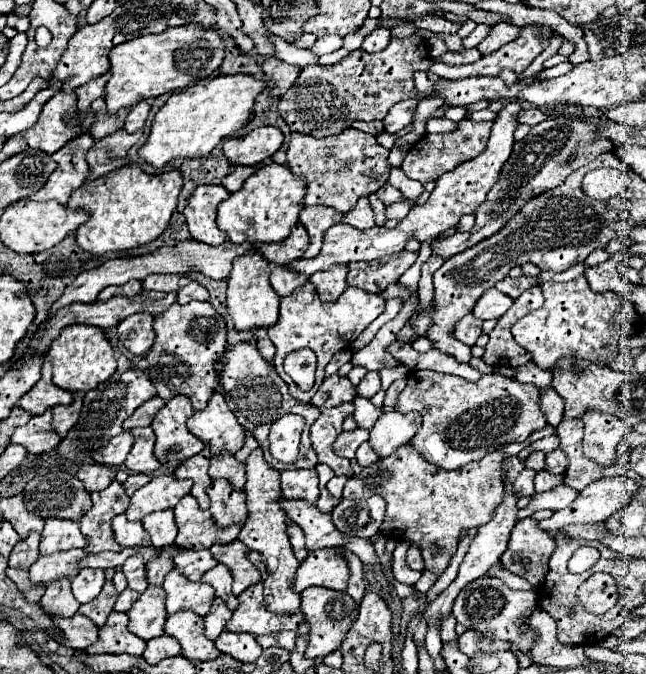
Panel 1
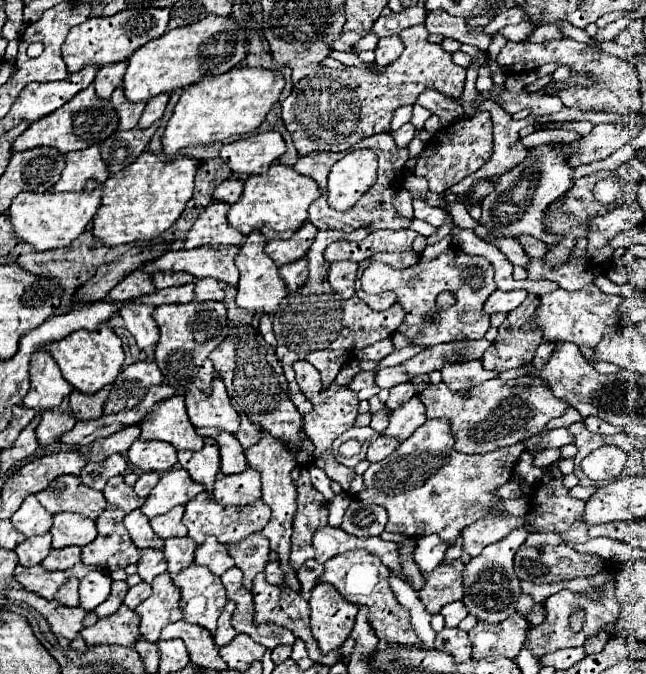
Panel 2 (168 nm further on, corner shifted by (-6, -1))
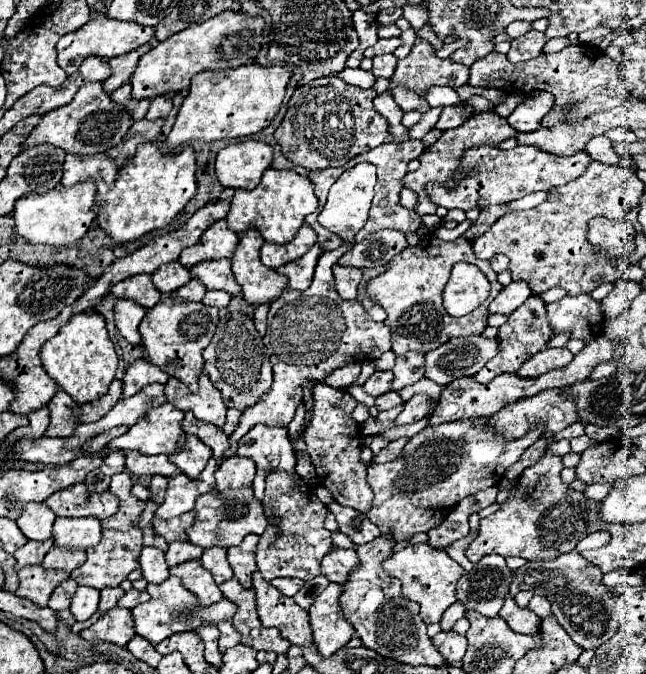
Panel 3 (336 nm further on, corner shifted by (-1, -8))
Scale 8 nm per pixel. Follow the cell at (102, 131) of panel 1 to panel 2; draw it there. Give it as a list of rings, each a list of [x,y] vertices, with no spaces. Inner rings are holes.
[[[120,88],[114,90],[114,94],[110,96],[110,102],[112,102],[112,106],[114,106],[116,114],[118,114],[118,130],[132,130],[132,128],[136,128],[138,118],[140,118],[140,114],[142,114],[146,104],[144,102],[134,102],[134,104],[128,102]]]

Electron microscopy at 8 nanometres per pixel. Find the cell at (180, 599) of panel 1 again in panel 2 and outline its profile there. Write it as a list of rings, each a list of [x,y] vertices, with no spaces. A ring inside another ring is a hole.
[[[192,564],[172,580],[180,590],[180,610],[186,622],[200,624],[212,634],[216,630],[216,620],[226,604],[226,590],[218,576],[214,576],[206,566]]]

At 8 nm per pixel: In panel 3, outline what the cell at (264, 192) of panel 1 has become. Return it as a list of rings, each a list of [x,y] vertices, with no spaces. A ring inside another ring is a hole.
[[[267,169],[263,173],[261,183],[255,189],[235,191],[235,195],[231,197],[231,209],[227,215],[227,223],[229,223],[229,229],[235,233],[257,229],[263,235],[263,239],[269,243],[289,243],[295,237],[297,229],[303,225],[305,217],[317,211],[317,207],[319,207],[319,201],[307,177],[299,175],[297,171]]]

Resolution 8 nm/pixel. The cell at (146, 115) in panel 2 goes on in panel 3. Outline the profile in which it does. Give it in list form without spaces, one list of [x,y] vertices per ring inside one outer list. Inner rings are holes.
[[[159,95],[159,97],[155,97],[155,99],[151,101],[151,107],[149,107],[149,111],[147,111],[147,119],[155,121],[155,119],[159,119],[159,117],[167,117],[169,111],[171,111],[171,107],[173,107],[171,95]]]

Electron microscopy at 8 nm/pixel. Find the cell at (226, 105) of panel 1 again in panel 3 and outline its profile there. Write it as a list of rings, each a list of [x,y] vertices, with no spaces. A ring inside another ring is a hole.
[[[241,65],[227,71],[203,71],[191,81],[191,91],[185,97],[177,121],[167,137],[167,147],[175,149],[191,139],[217,141],[253,135],[273,121],[285,97],[285,87],[293,75],[289,67],[263,67],[263,65]]]

